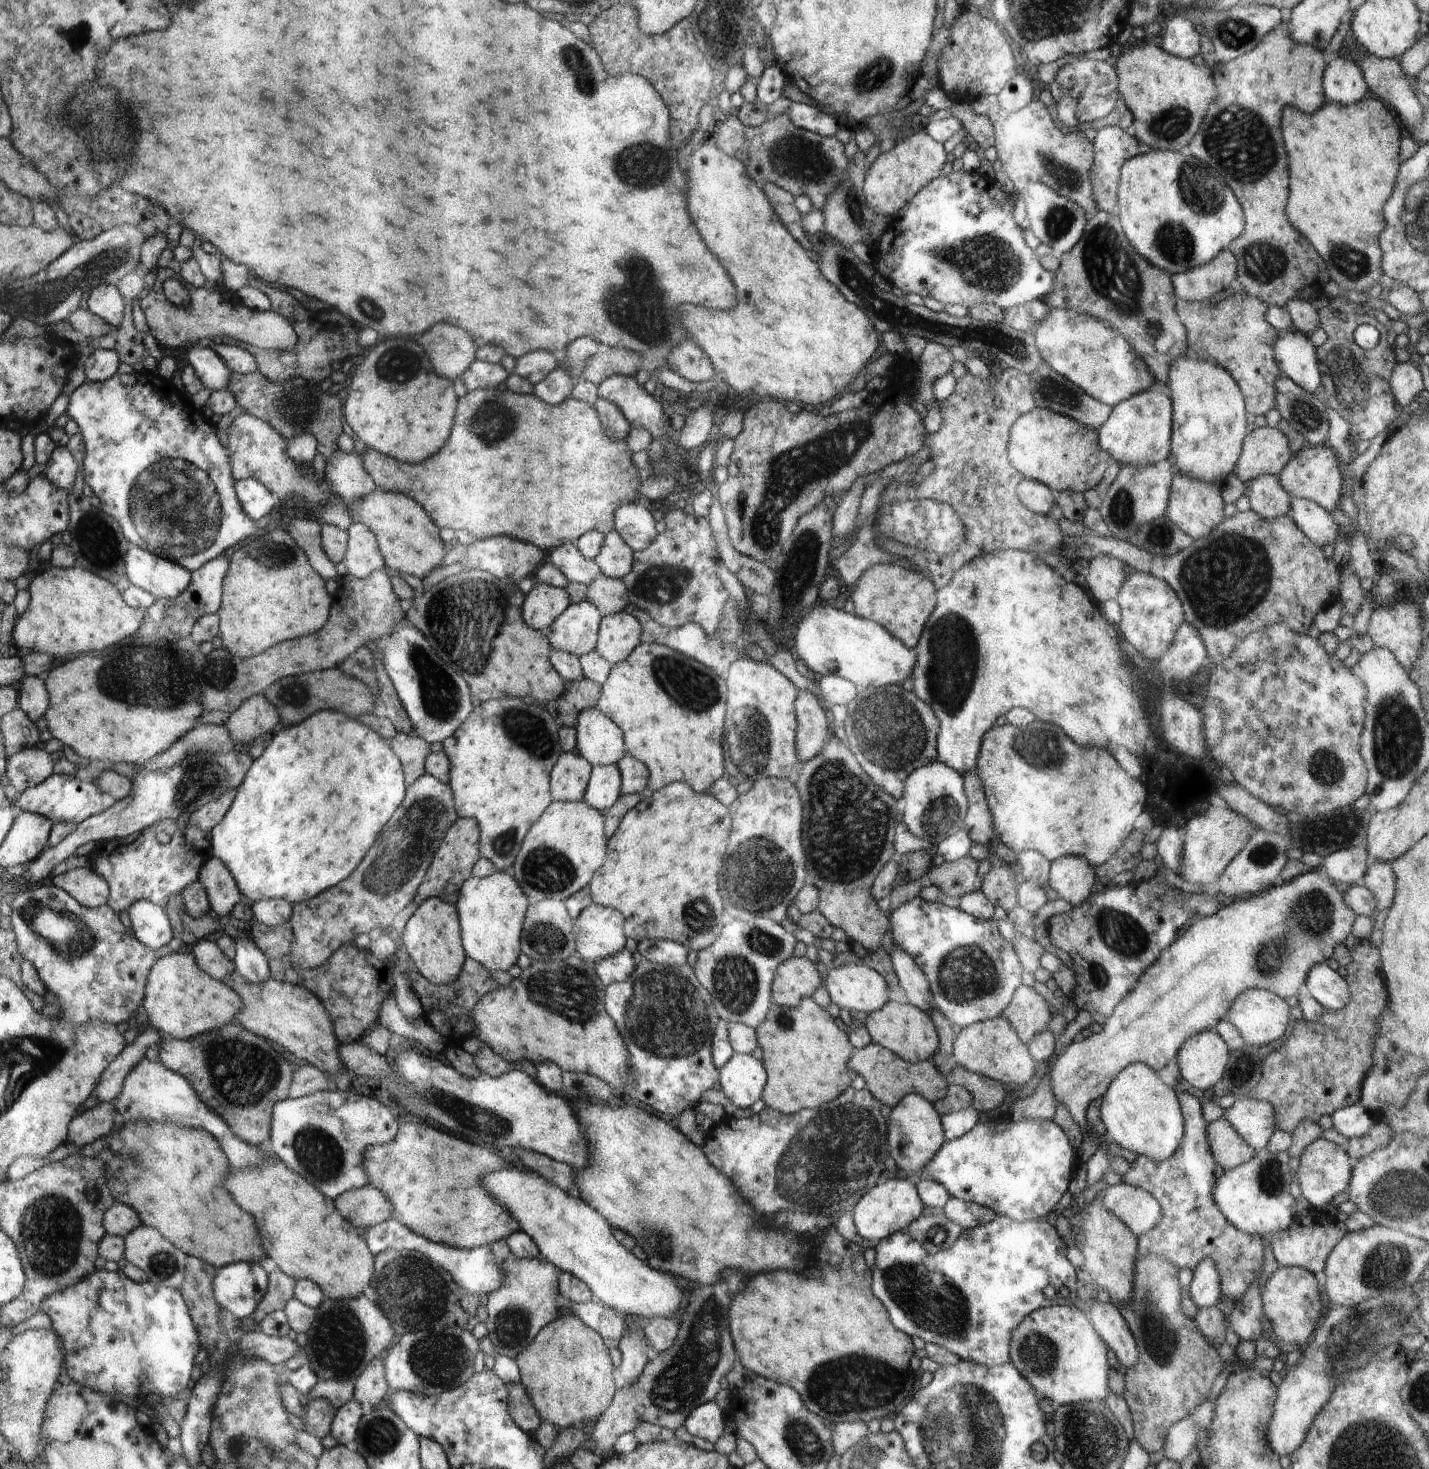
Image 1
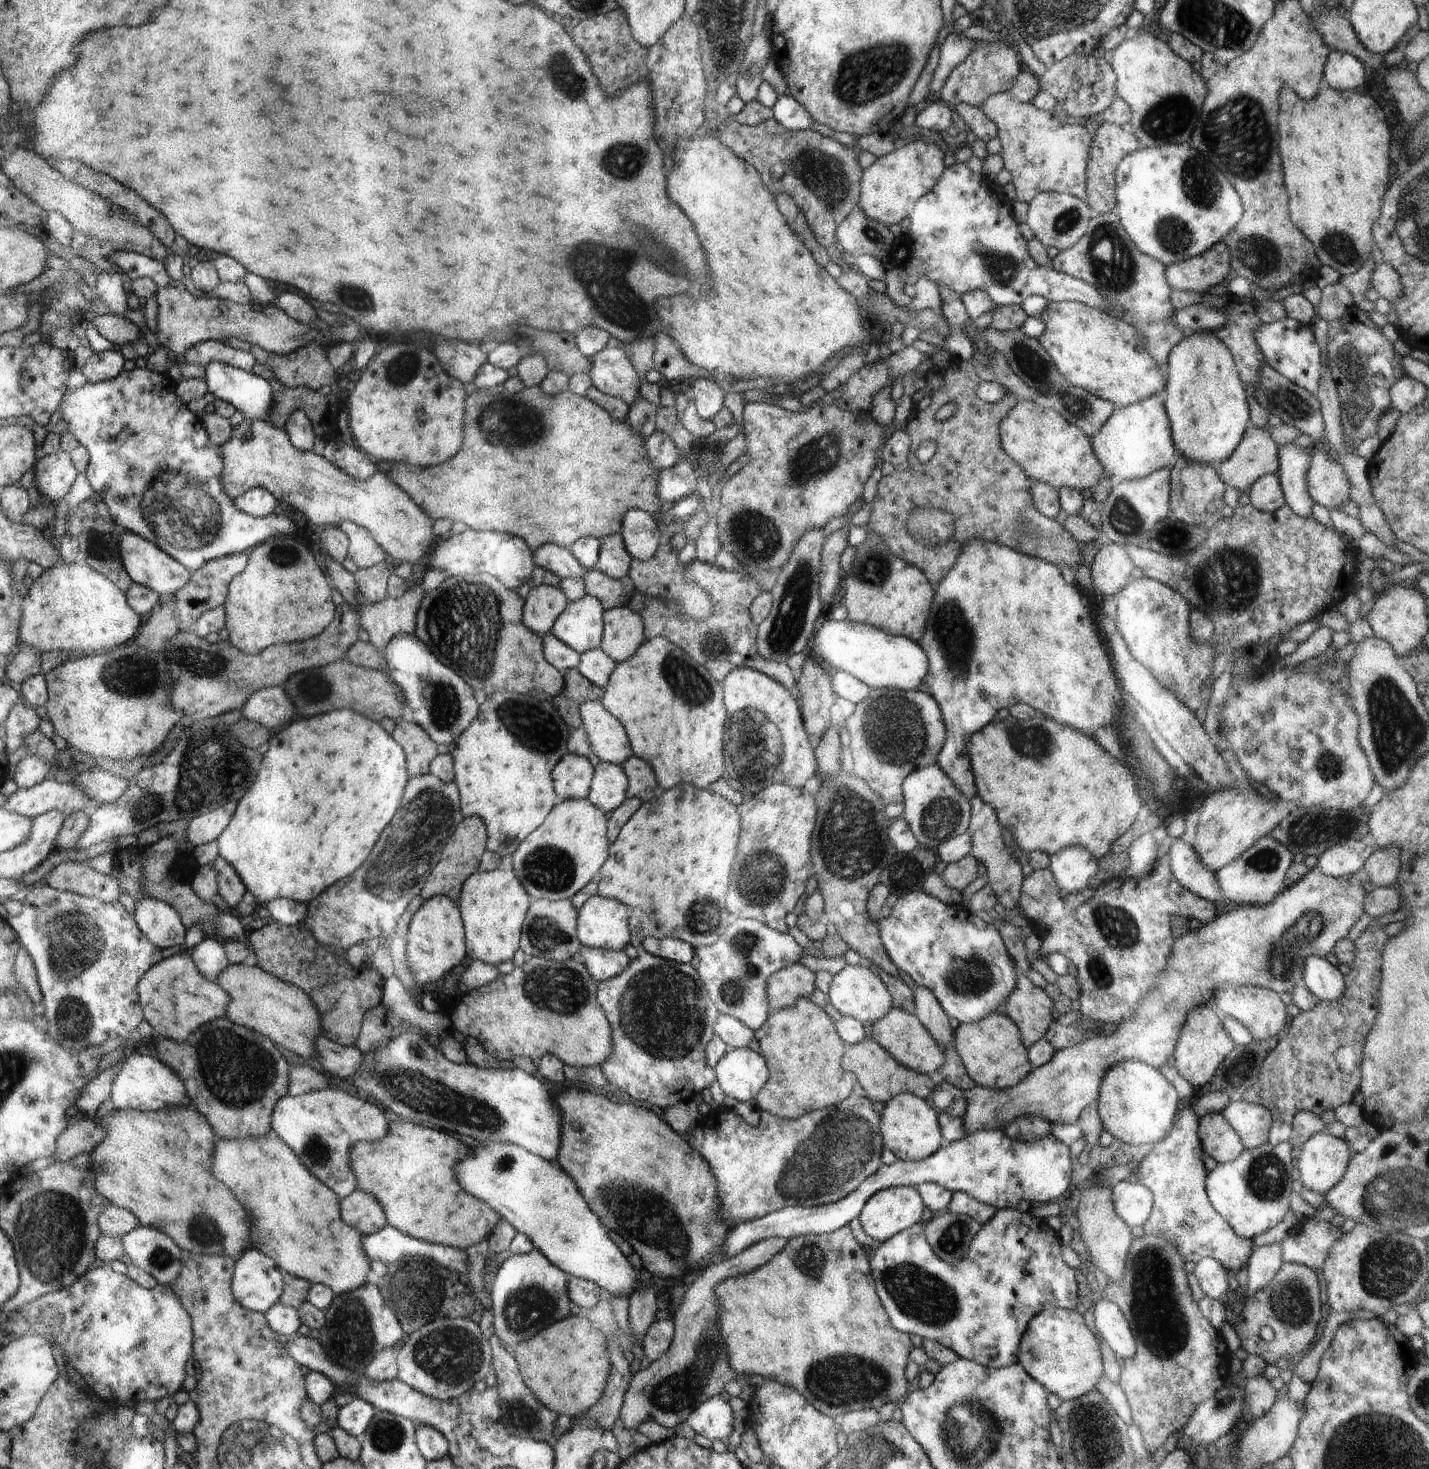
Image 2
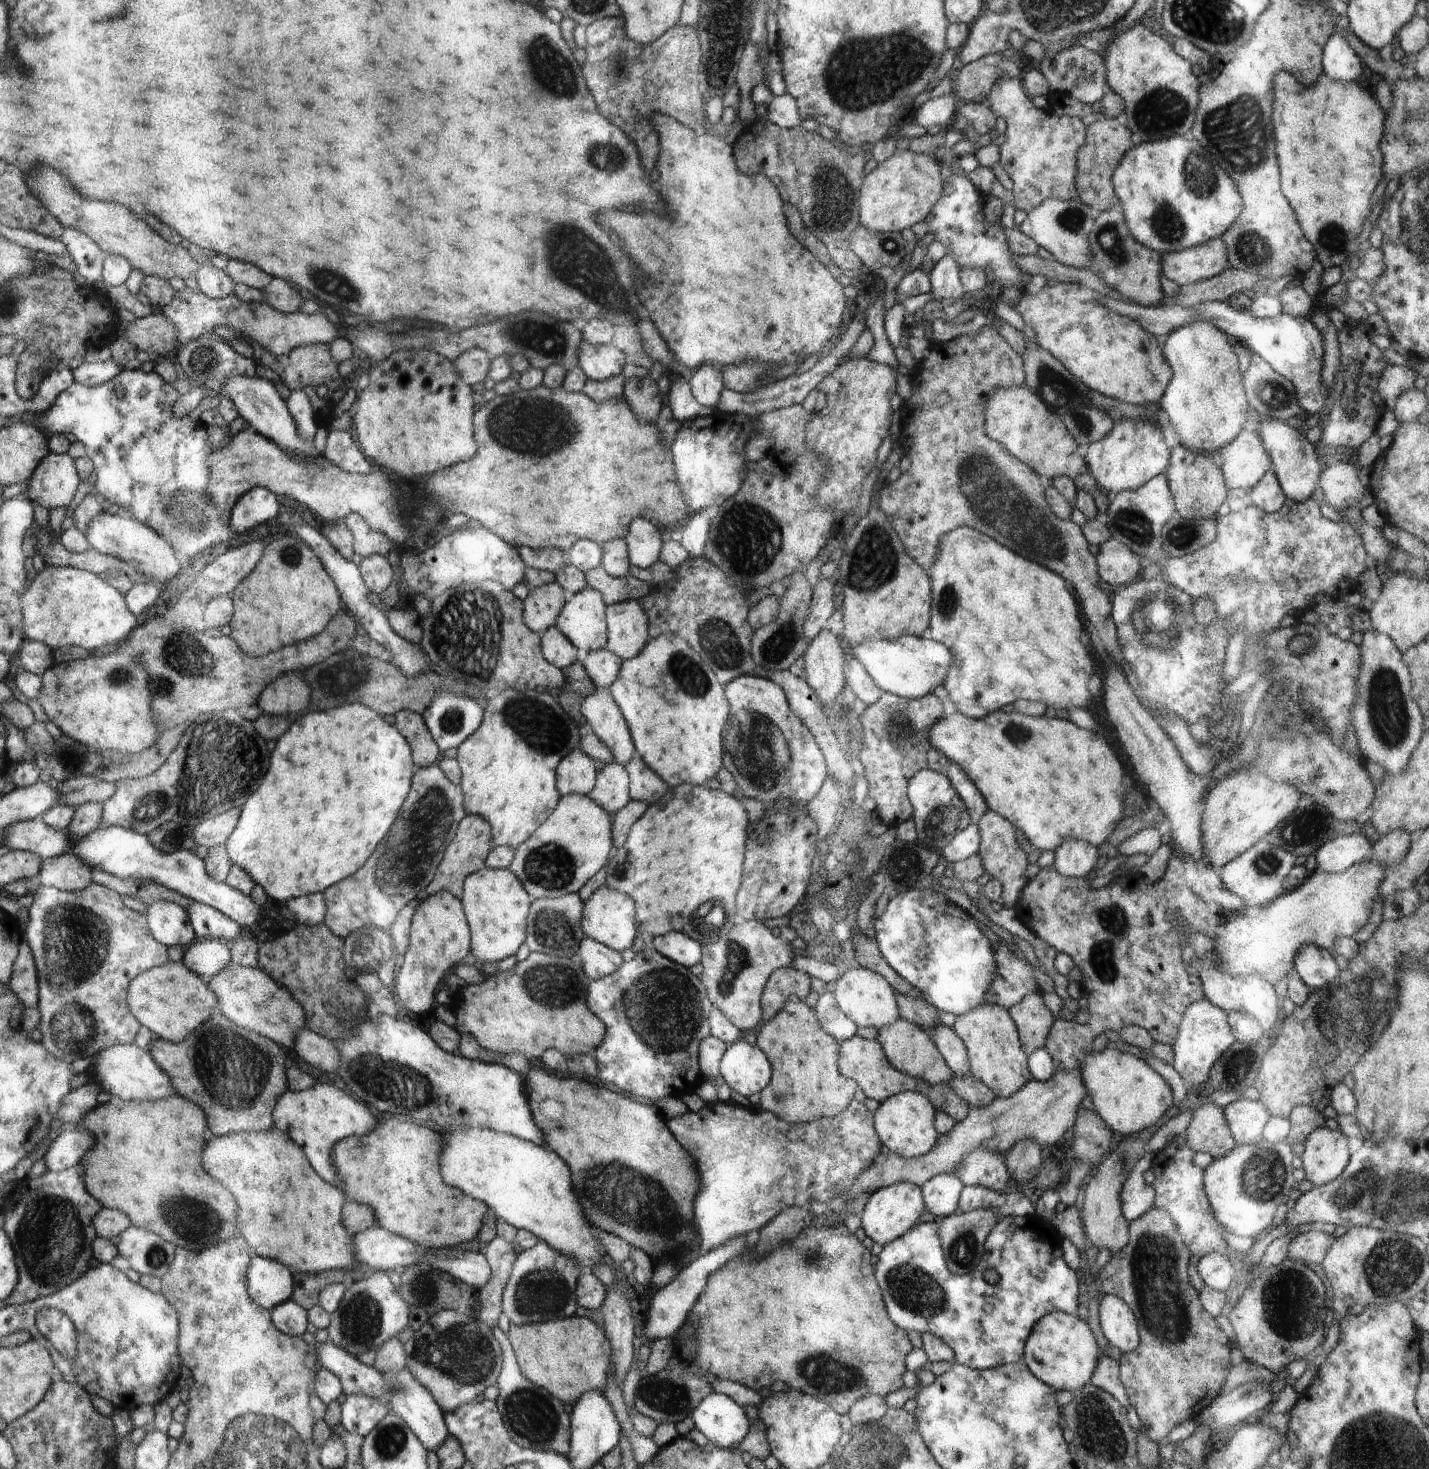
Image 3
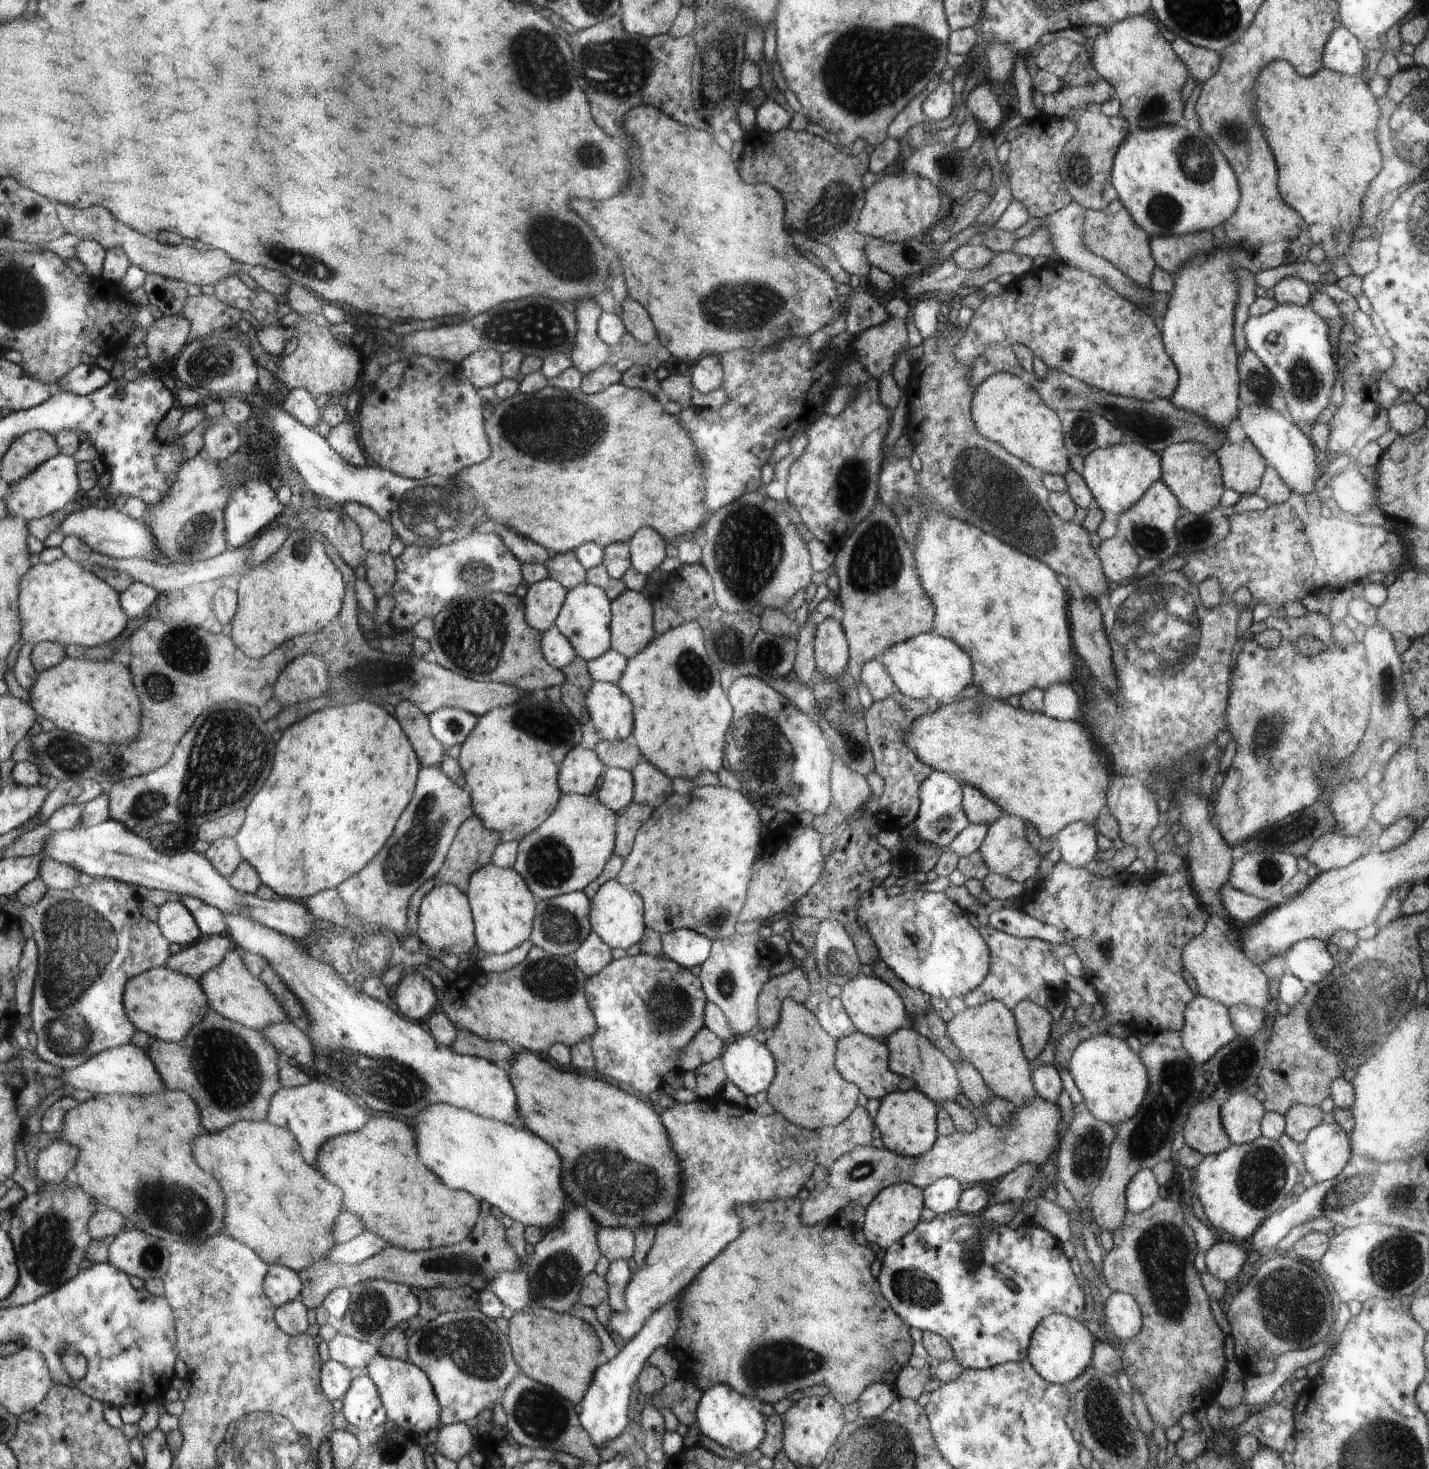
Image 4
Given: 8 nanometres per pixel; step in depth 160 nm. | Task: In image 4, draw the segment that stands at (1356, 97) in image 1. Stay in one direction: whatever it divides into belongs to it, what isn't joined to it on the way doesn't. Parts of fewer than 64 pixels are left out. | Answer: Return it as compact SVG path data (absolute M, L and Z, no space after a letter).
M1344 25L1336 27L1329 36L1328 44L1322 56L1324 68L1342 72L1342 74L1361 75L1367 60L1359 40Z

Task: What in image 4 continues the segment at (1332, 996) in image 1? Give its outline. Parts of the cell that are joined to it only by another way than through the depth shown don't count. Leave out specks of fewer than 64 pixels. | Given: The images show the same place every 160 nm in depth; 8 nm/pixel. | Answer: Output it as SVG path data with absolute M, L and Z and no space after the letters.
M1317 938L1295 942L1285 954L1286 966L1308 986L1319 983L1336 966L1333 956L1326 949L1327 943Z

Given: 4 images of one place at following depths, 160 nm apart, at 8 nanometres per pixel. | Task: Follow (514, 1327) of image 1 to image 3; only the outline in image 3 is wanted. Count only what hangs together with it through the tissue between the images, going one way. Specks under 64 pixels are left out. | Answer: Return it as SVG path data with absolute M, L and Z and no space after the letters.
M542 1239L532 1248L524 1249L518 1254L512 1270L505 1274L507 1283L502 1297L502 1310L510 1324L525 1326L574 1316L579 1307L576 1290L581 1272L581 1266L574 1259Z

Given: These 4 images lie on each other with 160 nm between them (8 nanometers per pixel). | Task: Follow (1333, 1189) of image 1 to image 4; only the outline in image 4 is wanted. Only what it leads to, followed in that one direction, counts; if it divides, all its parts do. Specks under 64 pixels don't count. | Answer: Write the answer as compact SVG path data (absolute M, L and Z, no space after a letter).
M1336 1121L1312 1128L1303 1144L1304 1166L1316 1183L1338 1176L1353 1152L1350 1135Z

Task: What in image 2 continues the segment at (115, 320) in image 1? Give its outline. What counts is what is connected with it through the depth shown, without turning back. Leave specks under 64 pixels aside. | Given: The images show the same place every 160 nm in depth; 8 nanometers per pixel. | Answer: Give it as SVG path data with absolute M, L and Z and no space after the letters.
M115 268L113 272L99 271L96 282L96 296L108 305L110 313L124 315L127 305L127 292L122 280L123 271Z

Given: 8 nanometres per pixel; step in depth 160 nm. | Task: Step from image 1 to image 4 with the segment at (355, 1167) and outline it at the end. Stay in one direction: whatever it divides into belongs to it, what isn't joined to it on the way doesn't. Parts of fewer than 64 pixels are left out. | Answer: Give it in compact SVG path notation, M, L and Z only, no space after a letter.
M315 1075L308 1084L299 1087L281 1086L274 1096L276 1100L272 1100L268 1122L282 1128L292 1128L292 1132L296 1132L296 1140L300 1140L300 1152L304 1152L304 1160L308 1160L308 1164L316 1164L316 1154L328 1138L356 1132L366 1122L366 1114L352 1098L330 1086L330 1082L320 1082L320 1077Z

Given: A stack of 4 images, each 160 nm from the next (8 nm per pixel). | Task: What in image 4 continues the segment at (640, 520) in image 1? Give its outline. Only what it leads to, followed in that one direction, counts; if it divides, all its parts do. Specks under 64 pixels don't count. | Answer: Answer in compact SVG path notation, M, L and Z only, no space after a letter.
M644 528L640 536L636 536L630 542L631 566L640 574L648 576L658 570L662 560L667 556L665 546L667 545L658 532L653 528Z

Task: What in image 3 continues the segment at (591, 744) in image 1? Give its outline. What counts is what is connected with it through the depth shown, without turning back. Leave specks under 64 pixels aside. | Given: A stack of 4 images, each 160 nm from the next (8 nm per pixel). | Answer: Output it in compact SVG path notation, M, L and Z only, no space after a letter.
M597 688L583 700L582 713L593 733L612 751L615 762L626 764L632 759L635 743L629 724L610 688Z

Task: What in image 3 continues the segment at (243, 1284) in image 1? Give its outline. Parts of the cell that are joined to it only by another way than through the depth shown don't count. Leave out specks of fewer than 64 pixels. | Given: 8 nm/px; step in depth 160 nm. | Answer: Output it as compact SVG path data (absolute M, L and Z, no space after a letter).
M256 1256L256 1264L252 1264L252 1296L264 1304L264 1308L278 1307L286 1303L295 1290L291 1269L281 1262L264 1260Z

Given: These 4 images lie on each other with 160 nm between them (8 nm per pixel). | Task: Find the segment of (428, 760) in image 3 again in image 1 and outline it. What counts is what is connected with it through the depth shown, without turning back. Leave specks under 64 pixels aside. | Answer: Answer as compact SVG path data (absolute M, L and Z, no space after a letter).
M398 731L389 743L403 763L403 772L408 785L426 773L425 762L431 753L429 742L414 732Z

